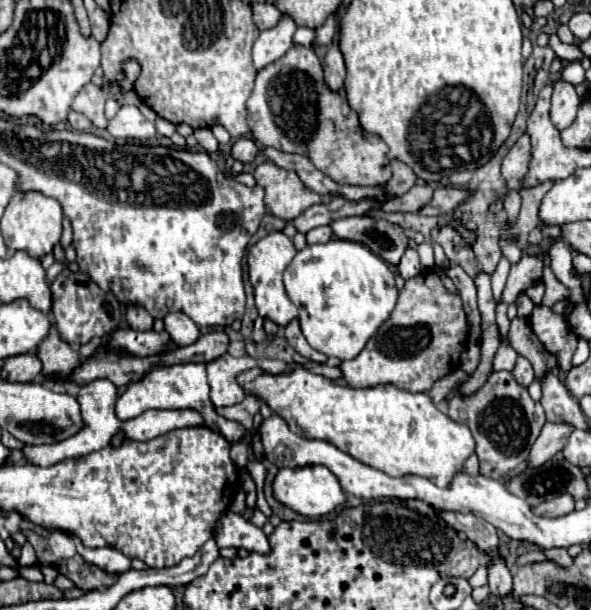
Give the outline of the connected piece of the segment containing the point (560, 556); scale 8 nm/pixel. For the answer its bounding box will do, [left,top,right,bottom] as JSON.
[543,549,573,567]

